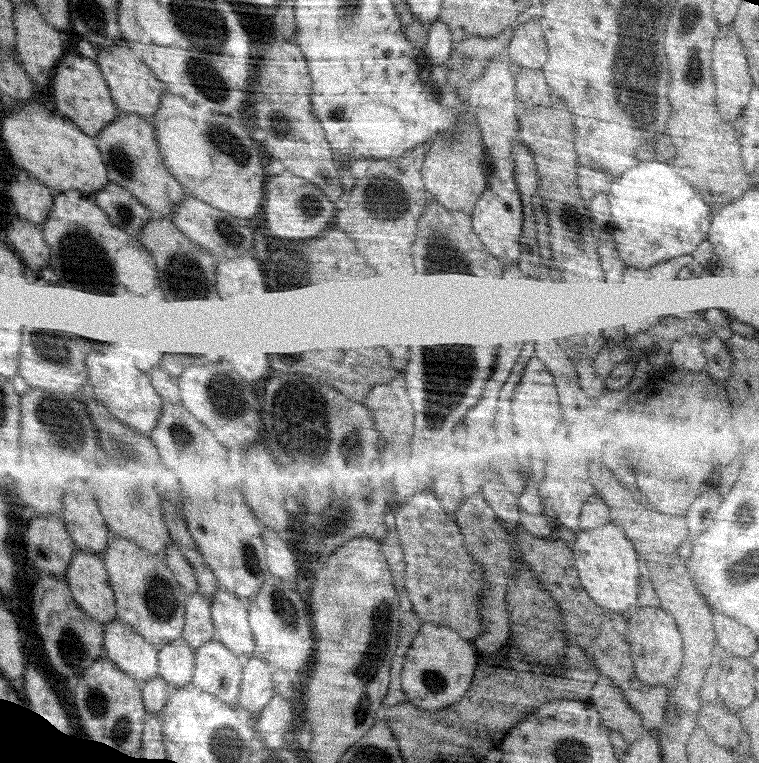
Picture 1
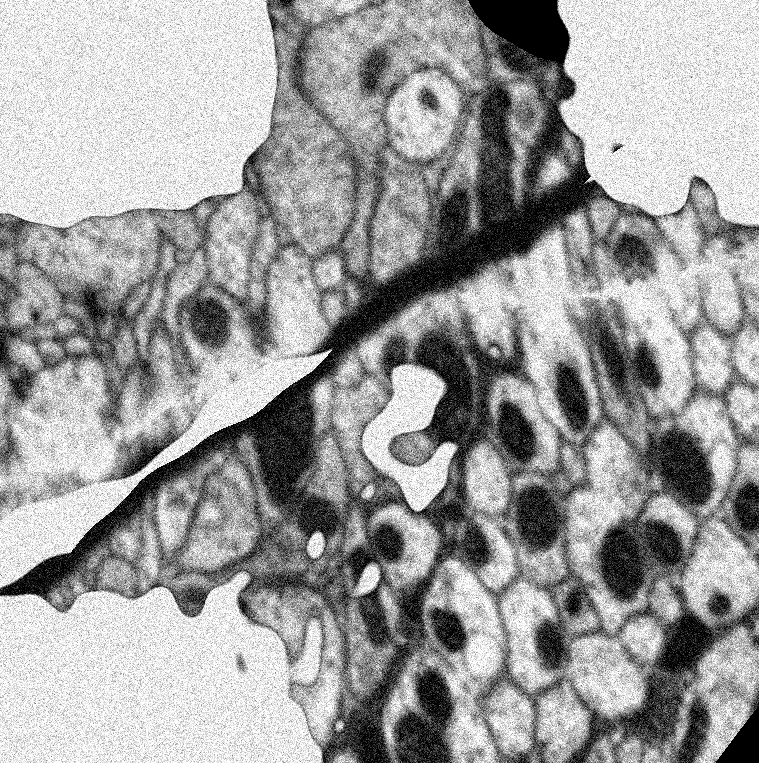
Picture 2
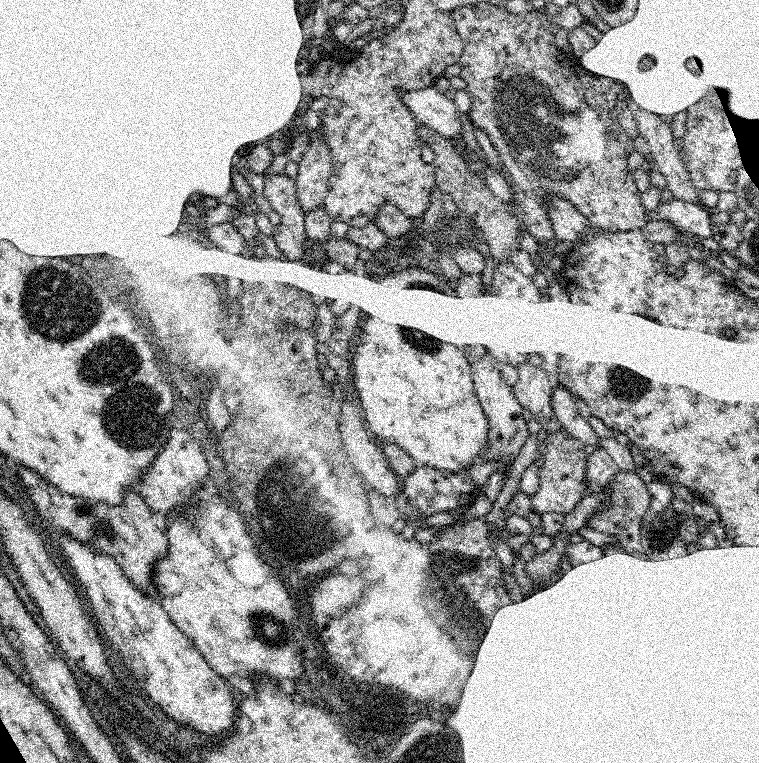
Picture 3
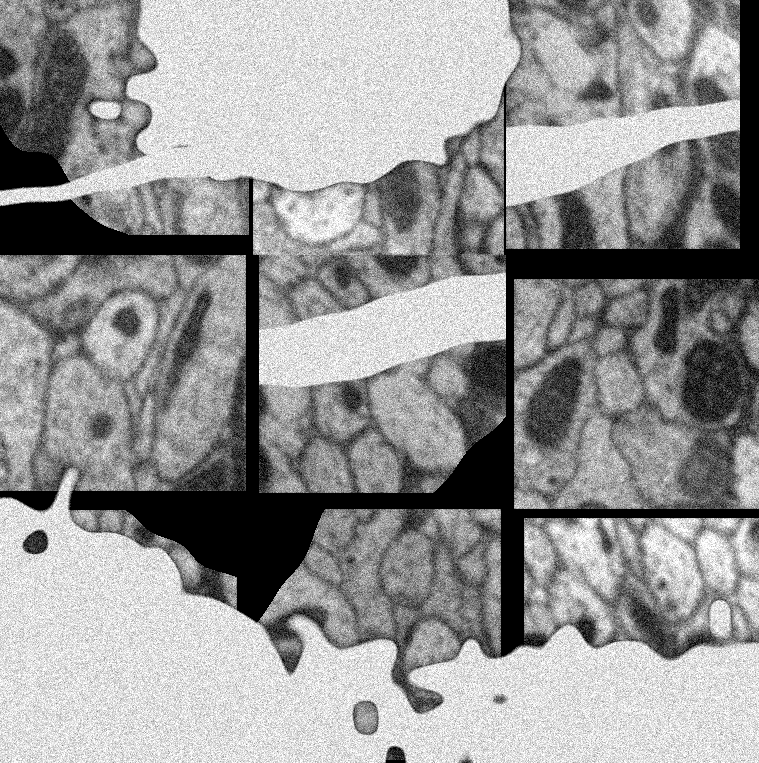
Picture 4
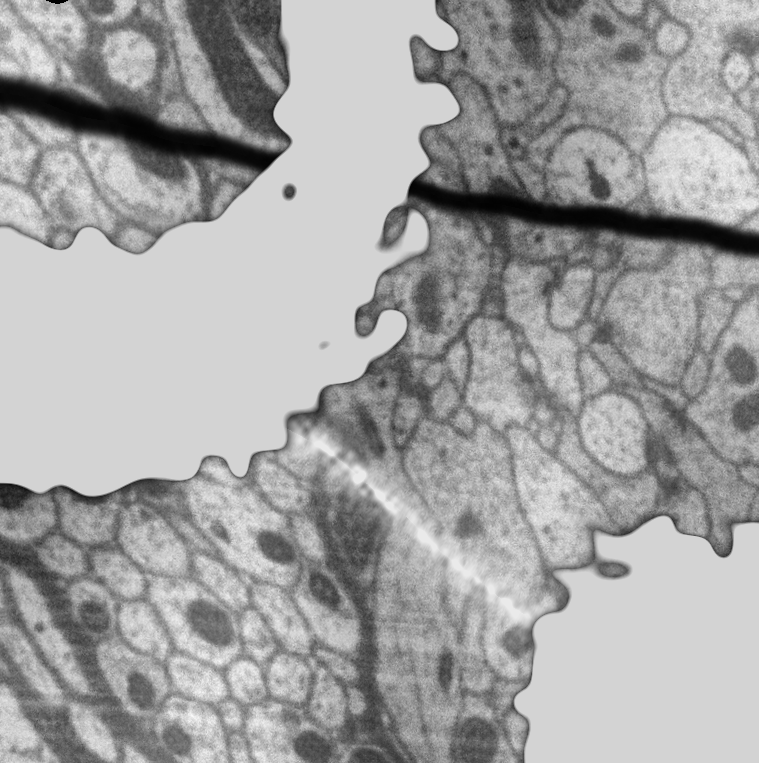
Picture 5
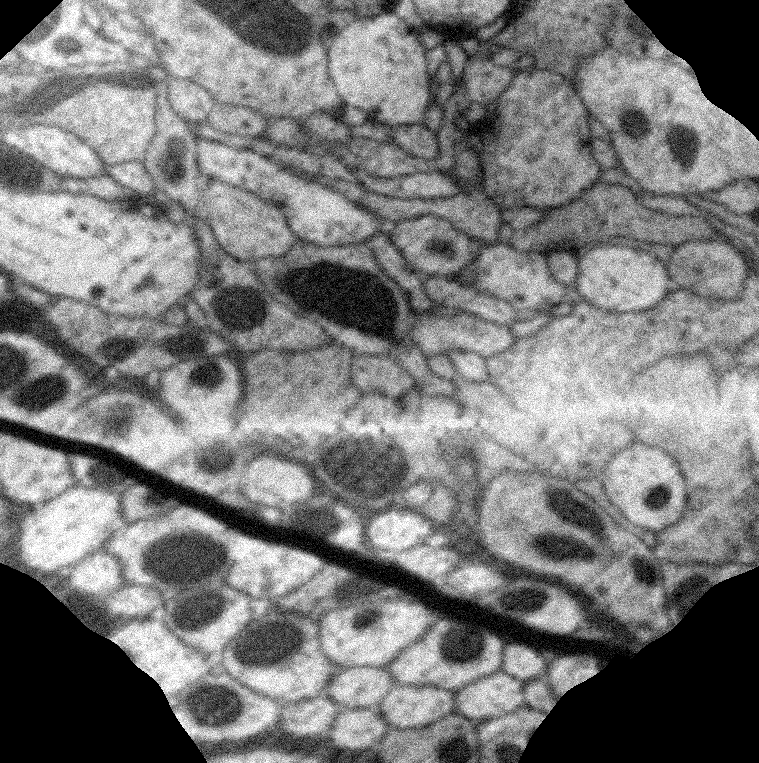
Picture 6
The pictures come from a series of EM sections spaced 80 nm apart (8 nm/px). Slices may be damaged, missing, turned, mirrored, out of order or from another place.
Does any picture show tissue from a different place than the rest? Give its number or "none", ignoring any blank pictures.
3

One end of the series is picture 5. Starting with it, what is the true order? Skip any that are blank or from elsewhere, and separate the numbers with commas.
5, 4, 1, 6, 2

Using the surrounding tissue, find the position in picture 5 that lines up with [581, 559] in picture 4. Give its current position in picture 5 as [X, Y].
[249, 513]

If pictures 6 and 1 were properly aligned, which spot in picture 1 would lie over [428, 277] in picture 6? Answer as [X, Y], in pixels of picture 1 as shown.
[504, 411]

